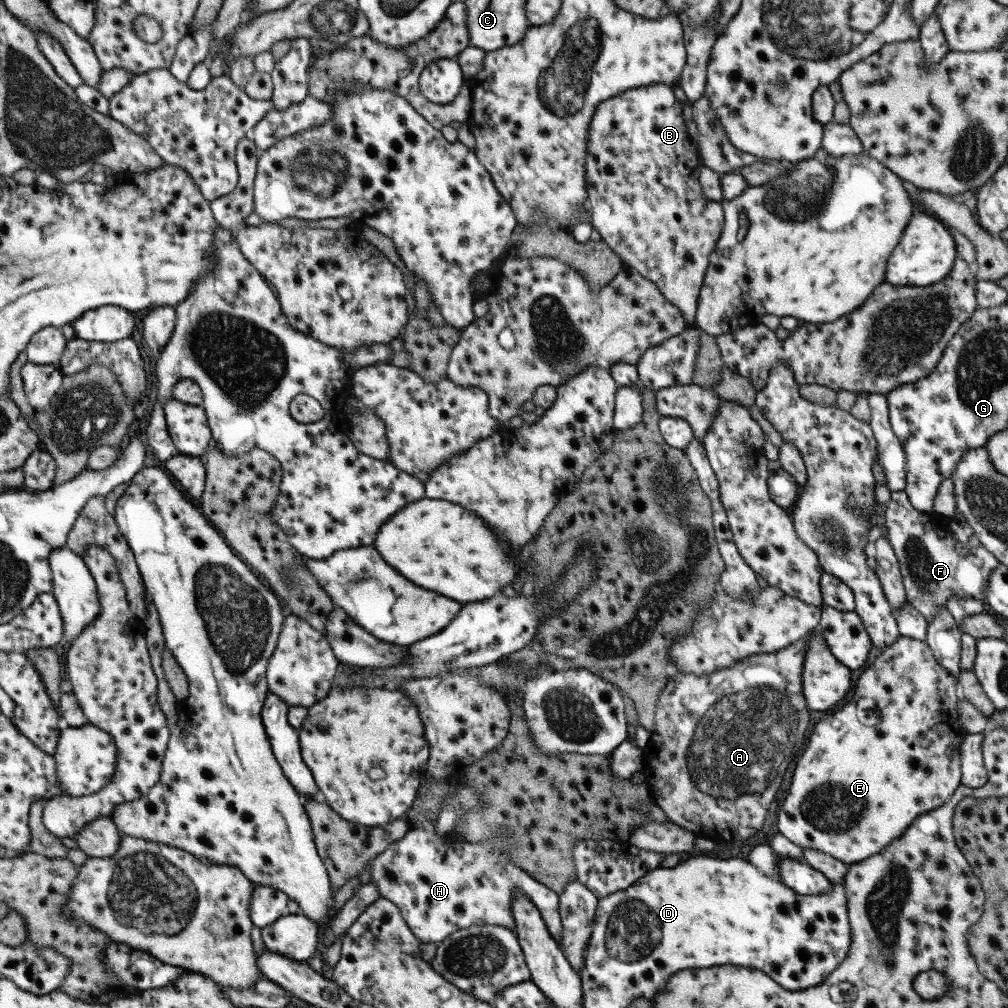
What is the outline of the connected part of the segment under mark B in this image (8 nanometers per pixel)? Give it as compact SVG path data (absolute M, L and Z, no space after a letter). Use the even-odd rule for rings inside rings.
M649 84L639 88L629 88L613 98L603 100L597 104L589 128L587 128L587 140L585 142L585 189L587 189L587 199L585 200L589 210L591 210L591 226L597 230L599 240L603 241L622 260L623 265L650 280L659 289L659 292L668 303L677 307L681 315L689 326L694 326L695 311L698 292L703 282L705 269L709 264L709 254L715 248L715 243L721 234L723 226L723 213L721 203L705 199L703 191L699 186L698 170L703 167L699 148L697 146L697 127L693 122L693 117L687 115L687 105L678 101L673 94L673 84Z

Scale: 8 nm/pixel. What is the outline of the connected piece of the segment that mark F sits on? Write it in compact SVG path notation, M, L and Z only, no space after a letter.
M893 491L890 500L885 503L885 528L887 540L898 562L899 572L904 588L906 602L911 604L923 618L929 622L951 596L959 598L975 598L983 602L983 590L987 586L989 574L1000 562L978 542L971 527L966 522L959 523L957 519L948 517L933 510L921 512L915 510L908 502L905 492Z

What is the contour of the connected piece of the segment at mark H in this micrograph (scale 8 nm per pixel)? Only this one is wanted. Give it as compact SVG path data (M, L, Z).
M501 826L495 828L493 832L496 832L496 834L491 841L473 843L456 841L451 843L451 846L445 846L445 843L439 841L432 831L410 828L400 840L397 840L394 844L389 844L389 847L385 848L383 853L372 859L369 863L371 866L369 880L371 880L371 884L377 886L380 897L389 900L398 909L401 918L405 920L405 924L420 943L434 942L438 944L453 932L473 925L497 924L497 926L501 925L513 932L515 921L513 921L513 915L511 915L512 899L515 890L519 890L518 892L522 893L539 912L547 932L551 934L555 944L561 949L558 895L508 862L506 852L508 852L508 848L512 848L511 828Z

